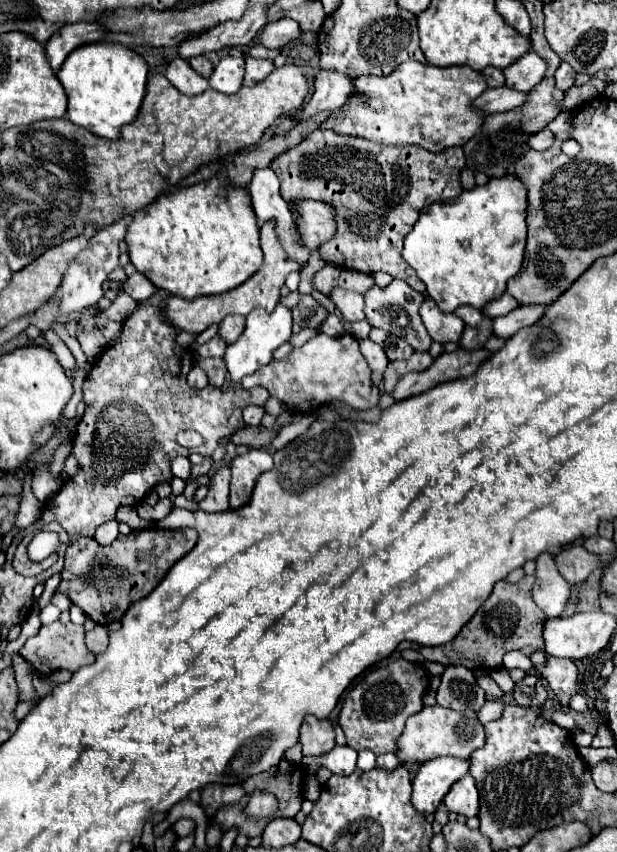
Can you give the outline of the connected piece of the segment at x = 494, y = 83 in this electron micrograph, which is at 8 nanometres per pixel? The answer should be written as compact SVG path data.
M486 67L482 73L484 73L484 77L486 77L486 81L488 81L490 87L500 87L500 85L506 83L506 77L504 77L504 71L502 69Z

